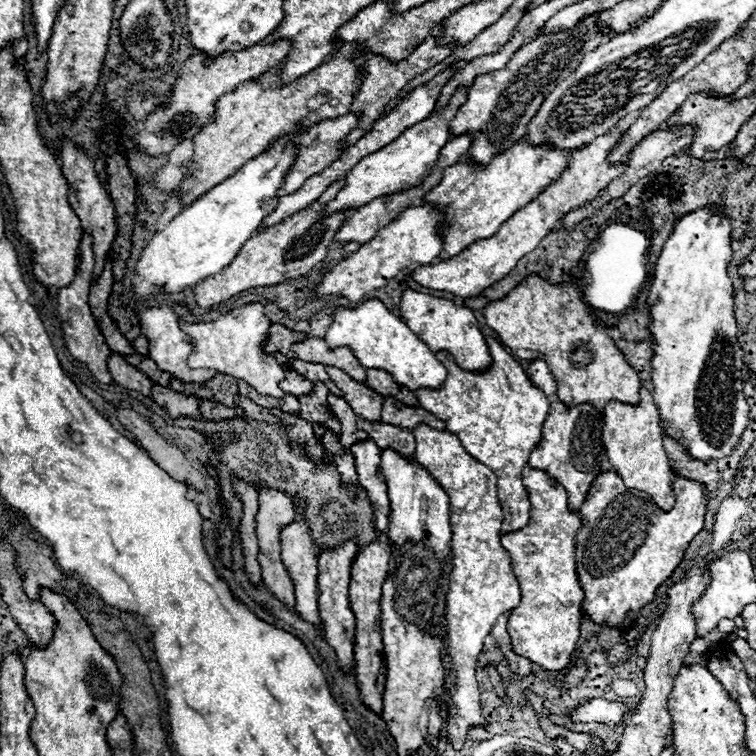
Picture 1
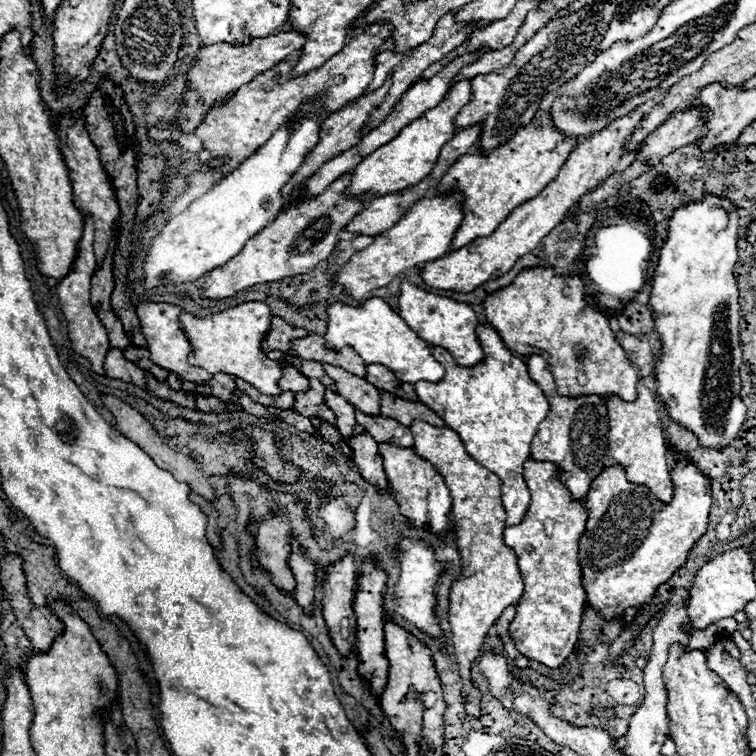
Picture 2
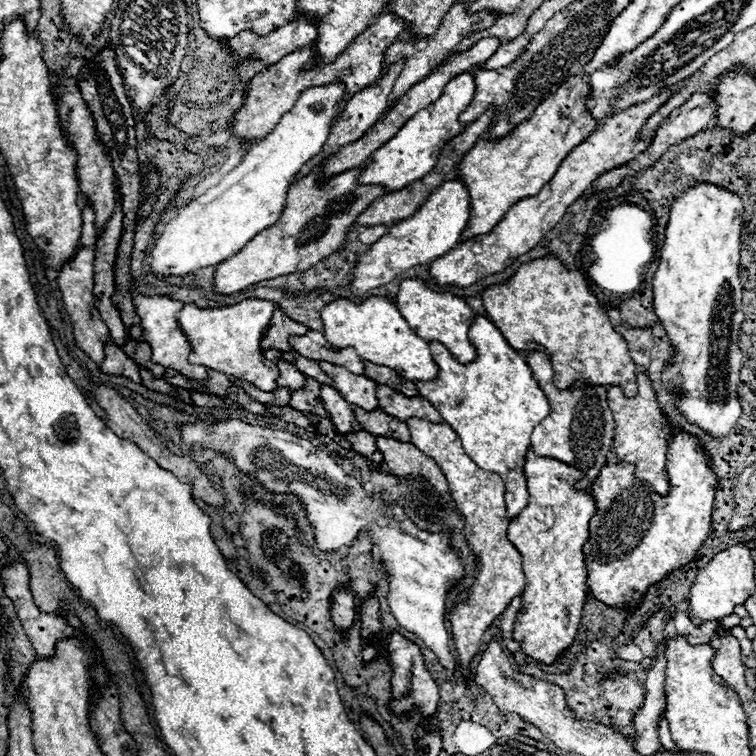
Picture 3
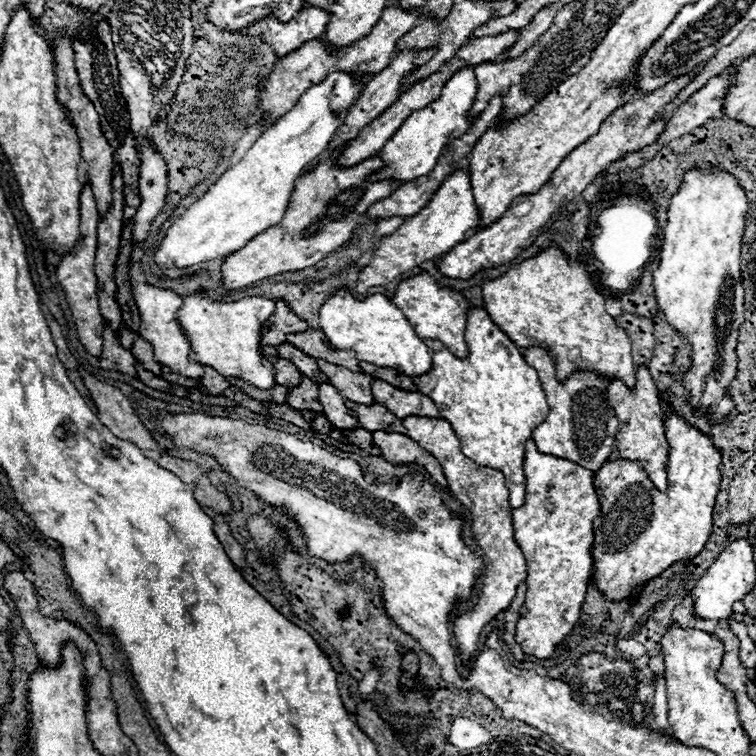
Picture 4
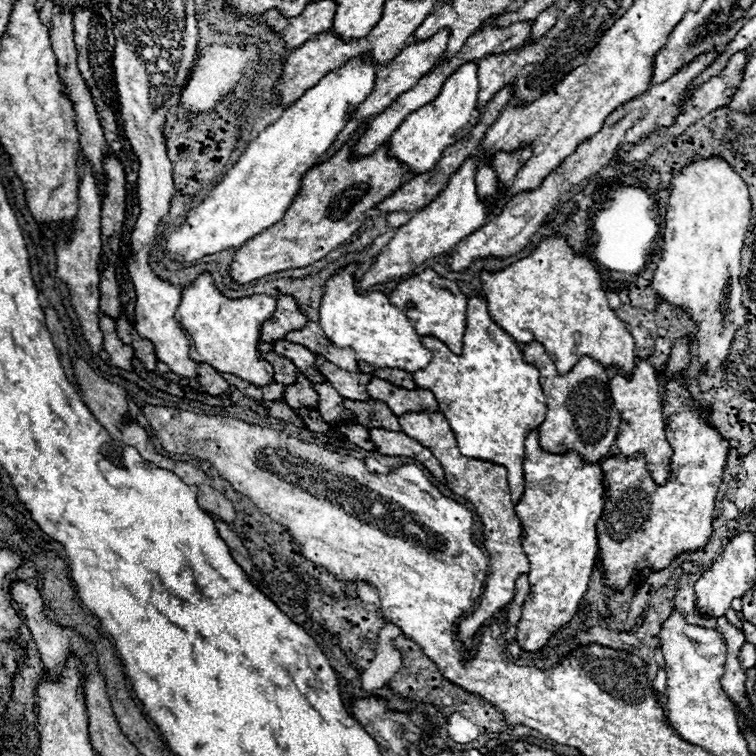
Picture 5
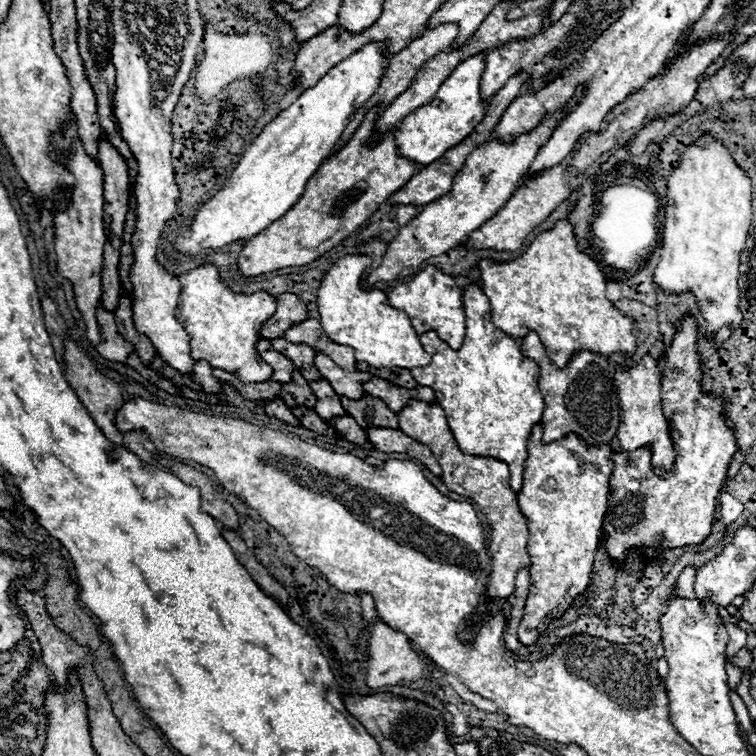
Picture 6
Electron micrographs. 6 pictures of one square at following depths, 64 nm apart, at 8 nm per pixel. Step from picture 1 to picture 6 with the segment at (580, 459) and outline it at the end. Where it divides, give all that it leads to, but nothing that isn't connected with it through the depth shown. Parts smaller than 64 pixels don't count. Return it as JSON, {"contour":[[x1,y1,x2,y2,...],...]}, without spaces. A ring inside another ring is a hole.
{"contour":[[528,332,528,336,522,338,522,354,538,362,540,366,540,378,538,386,544,396,544,412,542,412,542,442,550,444,568,432,578,434,588,444,598,442,610,442,616,436,618,424,620,424,620,408,618,408,618,396,614,386,614,372,616,366,612,364,612,358,600,356,592,350,580,350,570,358,566,368,558,368,548,356,546,350,538,338,536,332]]}

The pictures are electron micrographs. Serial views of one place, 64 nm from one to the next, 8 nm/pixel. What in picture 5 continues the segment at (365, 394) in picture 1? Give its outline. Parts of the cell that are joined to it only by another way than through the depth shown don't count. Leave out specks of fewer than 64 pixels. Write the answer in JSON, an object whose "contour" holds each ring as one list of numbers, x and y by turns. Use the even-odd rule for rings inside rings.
{"contour":[[316,356,316,366,318,370,326,376,326,380,338,390,338,394,342,394,348,400,368,400,368,392,366,392,366,384,372,380,370,374,362,374,362,372,346,372,334,364,330,364,330,360]]}

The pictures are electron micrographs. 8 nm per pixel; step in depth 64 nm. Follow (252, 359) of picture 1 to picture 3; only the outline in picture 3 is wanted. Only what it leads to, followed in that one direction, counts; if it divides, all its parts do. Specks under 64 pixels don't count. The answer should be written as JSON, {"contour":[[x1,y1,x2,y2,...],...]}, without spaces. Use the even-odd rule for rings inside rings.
{"contour":[[246,298,238,304,222,308,198,308,196,304,184,304,184,308,178,312,176,318,192,346,190,362,202,364,210,370,218,370,226,376,246,380,258,386,260,390,276,390,278,368,274,362,262,356,260,348,260,340,272,318,272,312,274,312,274,302,260,298]]}

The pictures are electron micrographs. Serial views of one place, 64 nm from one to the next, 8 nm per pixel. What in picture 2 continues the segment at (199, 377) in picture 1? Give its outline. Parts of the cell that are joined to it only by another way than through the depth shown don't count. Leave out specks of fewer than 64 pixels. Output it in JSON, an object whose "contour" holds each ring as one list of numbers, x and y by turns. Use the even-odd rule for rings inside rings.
{"contour":[[142,302,136,308,136,314,140,318,140,326,142,326,142,334,146,336,148,342,148,350,150,350,150,358,154,360,154,364,176,372,180,378,190,380,190,382,206,382,212,378,212,374,208,374,204,368,194,368,190,366,188,354,190,354,190,342,186,338,186,334,182,332,180,324,178,324,178,316,180,316,182,308,176,304,166,304,166,302]]}

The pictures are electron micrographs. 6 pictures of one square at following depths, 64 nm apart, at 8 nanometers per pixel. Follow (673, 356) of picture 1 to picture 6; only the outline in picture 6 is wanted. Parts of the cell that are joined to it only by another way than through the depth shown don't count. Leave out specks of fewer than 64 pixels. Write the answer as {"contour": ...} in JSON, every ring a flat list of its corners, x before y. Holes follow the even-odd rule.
{"contour":[[708,134,700,136,692,146,686,146,678,162,678,168,668,176,668,204,662,230,662,256,654,272,654,282,662,286,668,294,692,290,698,298,702,316,708,322,706,330,716,332,718,344,722,344,730,336,730,328,742,322,742,312,738,310,738,258,752,222,750,196,752,184,746,172,736,164,726,146]]}

